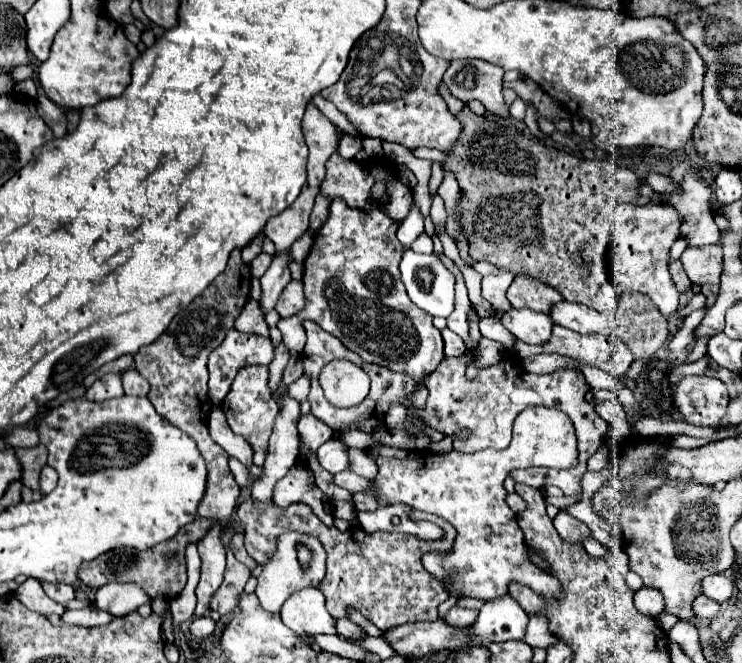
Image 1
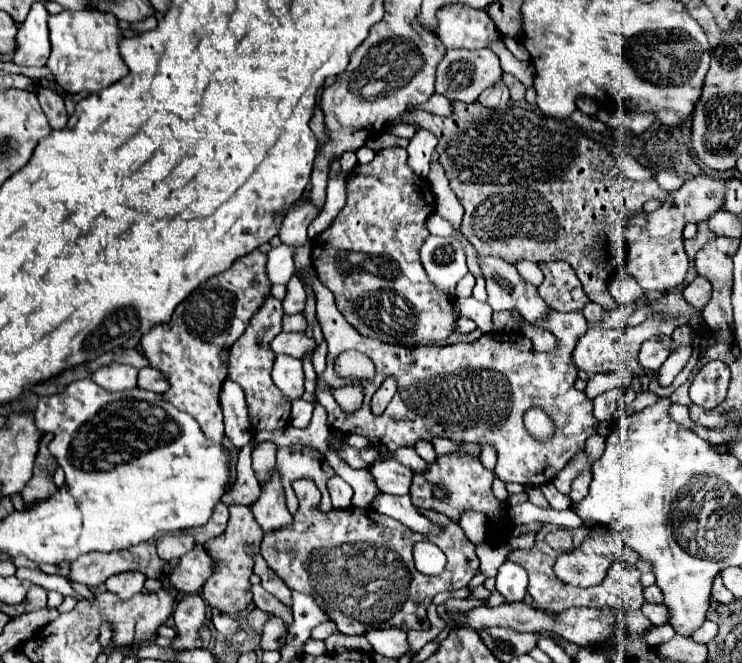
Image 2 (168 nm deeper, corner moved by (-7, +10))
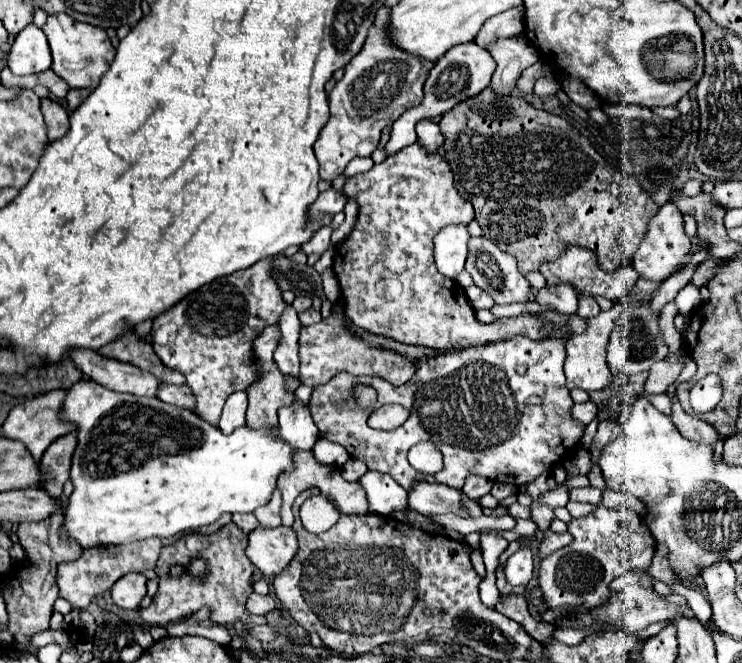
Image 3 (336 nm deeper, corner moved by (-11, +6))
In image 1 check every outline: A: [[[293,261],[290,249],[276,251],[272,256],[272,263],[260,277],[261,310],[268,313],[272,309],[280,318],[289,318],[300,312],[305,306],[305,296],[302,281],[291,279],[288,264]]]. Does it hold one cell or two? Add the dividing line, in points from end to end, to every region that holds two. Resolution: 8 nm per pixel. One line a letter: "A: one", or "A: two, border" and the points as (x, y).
A: two, border (291, 279), (281, 290), (275, 301), (275, 308)

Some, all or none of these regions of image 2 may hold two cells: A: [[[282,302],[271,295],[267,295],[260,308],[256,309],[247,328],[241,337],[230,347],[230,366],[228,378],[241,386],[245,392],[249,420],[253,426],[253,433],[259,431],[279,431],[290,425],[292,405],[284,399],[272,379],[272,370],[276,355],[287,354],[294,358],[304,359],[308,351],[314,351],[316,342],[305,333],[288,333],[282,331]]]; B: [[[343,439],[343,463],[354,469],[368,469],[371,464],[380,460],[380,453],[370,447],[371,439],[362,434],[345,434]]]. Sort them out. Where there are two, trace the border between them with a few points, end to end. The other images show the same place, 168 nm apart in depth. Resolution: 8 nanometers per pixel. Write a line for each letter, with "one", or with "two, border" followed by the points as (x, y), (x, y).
A: two, border (282, 331), (267, 344), (276, 354)
B: two, border (348, 435), (345, 441), (351, 446), (357, 448), (369, 447)

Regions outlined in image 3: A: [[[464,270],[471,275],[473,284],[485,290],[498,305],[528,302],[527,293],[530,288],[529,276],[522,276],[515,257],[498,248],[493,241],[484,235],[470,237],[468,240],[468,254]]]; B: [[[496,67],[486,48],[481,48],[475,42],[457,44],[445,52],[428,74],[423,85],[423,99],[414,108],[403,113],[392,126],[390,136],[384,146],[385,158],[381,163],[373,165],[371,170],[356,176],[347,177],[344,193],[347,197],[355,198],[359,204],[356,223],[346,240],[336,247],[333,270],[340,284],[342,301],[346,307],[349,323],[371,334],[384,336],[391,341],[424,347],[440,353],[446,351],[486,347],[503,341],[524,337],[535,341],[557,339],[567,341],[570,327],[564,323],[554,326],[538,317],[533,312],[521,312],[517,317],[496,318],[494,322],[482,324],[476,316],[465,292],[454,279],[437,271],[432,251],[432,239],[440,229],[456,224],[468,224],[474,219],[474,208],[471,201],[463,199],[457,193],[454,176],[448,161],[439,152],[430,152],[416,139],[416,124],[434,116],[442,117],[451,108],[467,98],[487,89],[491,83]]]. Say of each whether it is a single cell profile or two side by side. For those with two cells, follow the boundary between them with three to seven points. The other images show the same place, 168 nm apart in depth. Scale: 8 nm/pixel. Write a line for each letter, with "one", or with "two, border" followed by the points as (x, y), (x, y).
A: one
B: two, border (416, 142), (410, 143), (396, 154), (388, 156)

